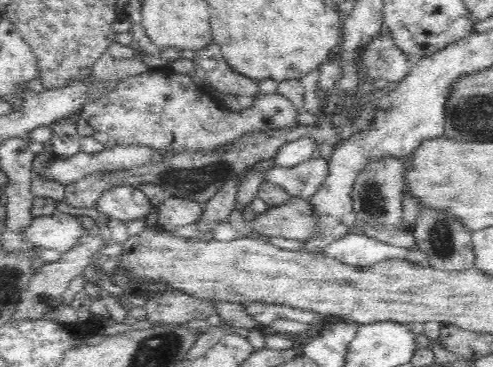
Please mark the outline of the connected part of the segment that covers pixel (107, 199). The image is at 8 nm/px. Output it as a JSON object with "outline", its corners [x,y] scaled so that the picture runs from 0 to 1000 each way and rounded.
{"outline":[[[260,507],[213,520],[197,542],[193,561],[221,599],[241,599],[249,608],[298,597],[308,569],[302,542],[284,512]]]}

